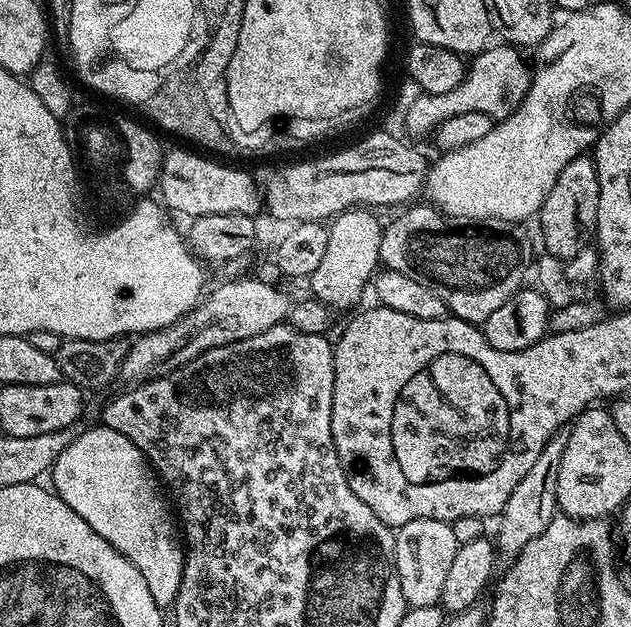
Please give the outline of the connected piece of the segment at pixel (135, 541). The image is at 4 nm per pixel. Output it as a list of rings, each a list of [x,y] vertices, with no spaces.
[[[99,424],[97,428],[79,432],[74,442],[60,451],[48,474],[49,480],[54,480],[53,492],[64,499],[64,503],[68,503],[68,507],[72,507],[72,511],[76,511],[76,515],[80,515],[80,519],[84,519],[84,523],[88,523],[88,527],[96,531],[96,535],[112,543],[112,547],[116,547],[120,555],[134,564],[136,571],[144,575],[144,583],[148,583],[148,591],[152,591],[152,599],[156,599],[160,607],[173,606],[184,571],[184,549],[180,544],[180,533],[176,528],[171,502],[160,484],[158,474],[147,461],[146,454],[136,447],[136,443],[120,435],[120,431],[112,431],[107,425]]]

